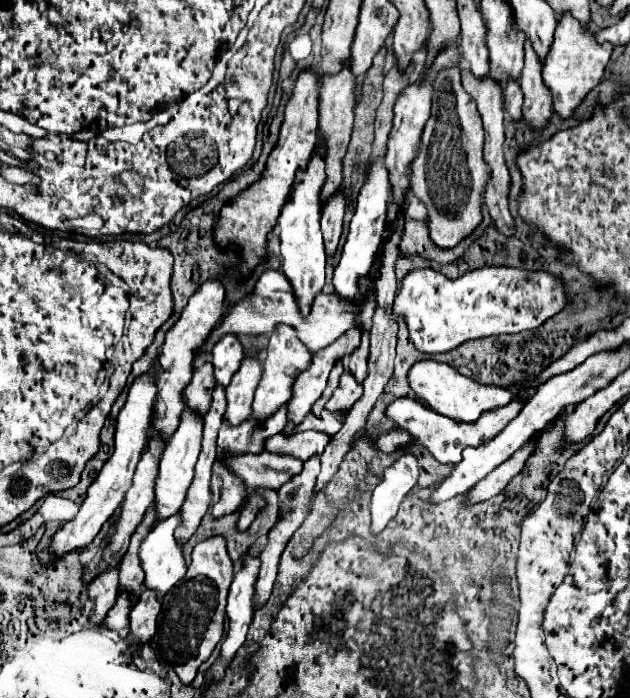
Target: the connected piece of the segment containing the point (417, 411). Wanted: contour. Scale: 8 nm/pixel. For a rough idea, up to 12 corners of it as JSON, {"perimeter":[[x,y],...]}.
{"perimeter":[[414,398],[384,414],[454,466],[466,446],[496,438],[524,406],[512,400],[464,424]]}

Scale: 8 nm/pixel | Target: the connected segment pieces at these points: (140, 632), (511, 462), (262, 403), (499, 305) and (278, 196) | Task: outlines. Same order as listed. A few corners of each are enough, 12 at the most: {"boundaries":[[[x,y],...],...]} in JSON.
{"boundaries":[[[146,588],[130,612],[136,644],[154,636],[162,600]],[[532,440],[468,492],[468,502],[500,494],[522,470]],[[280,324],[266,348],[252,418],[264,420],[292,398],[312,352]],[[410,270],[392,302],[424,354],[534,330],[564,308],[548,272]],[[304,68],[258,182],[222,208],[214,236],[266,256],[294,172],[318,142],[320,76]]]}

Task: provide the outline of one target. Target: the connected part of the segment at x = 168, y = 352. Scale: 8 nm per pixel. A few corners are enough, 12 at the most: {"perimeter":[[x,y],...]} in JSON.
{"perimeter":[[204,282],[160,352],[154,430],[172,434],[184,410],[192,358],[224,314],[224,284]]}

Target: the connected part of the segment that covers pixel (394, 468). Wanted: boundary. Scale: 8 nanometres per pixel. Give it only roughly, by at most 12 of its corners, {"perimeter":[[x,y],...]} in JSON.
{"perimeter":[[404,452],[372,492],[372,532],[396,516],[418,482],[418,458]]}

